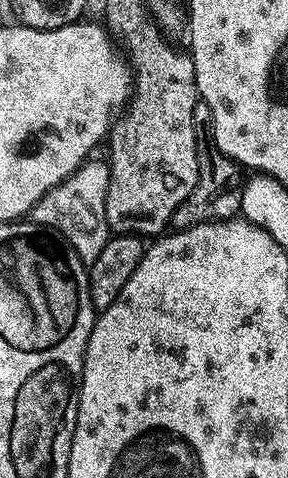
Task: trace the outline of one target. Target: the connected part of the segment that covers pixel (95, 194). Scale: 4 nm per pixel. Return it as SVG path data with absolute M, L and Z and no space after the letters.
M88 160L63 182L48 190L33 209L33 218L40 227L53 230L67 239L84 263L90 264L101 256L109 231L107 228L107 189L111 167L106 161Z

